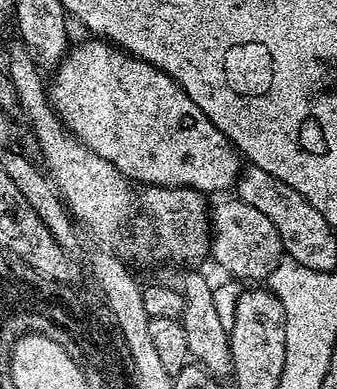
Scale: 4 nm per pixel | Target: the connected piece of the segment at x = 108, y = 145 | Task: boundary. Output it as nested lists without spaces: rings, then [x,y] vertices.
[[[87,38],[84,44],[79,44],[76,48],[74,45],[68,51],[67,55],[59,61],[53,75],[55,77],[52,80],[50,77],[49,80],[51,108],[59,116],[64,126],[84,146],[93,150],[93,154],[101,154],[101,158],[105,158],[105,162],[112,164],[122,176],[127,177],[128,181],[136,182],[135,180],[140,180],[140,185],[156,188],[192,188],[204,194],[223,192],[226,188],[234,189],[236,187],[241,171],[241,157],[236,152],[235,145],[228,140],[225,134],[221,134],[221,130],[217,130],[217,126],[213,126],[213,122],[209,122],[209,118],[205,118],[205,114],[201,114],[201,106],[197,106],[197,102],[193,102],[193,98],[189,98],[189,94],[185,94],[185,90],[181,90],[181,86],[177,86],[175,79],[169,74],[157,70],[157,66],[153,66],[144,60],[138,60],[131,53],[123,51],[118,46],[112,46],[102,38]]]

